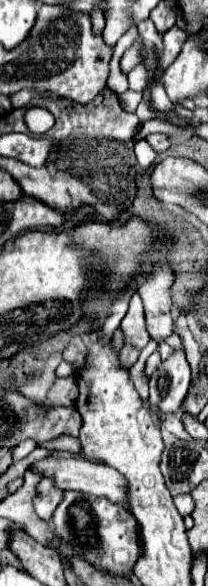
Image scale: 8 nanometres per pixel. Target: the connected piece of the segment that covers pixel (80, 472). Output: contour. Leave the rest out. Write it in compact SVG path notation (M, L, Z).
M68 457L68 459L40 459L34 463L34 469L42 475L42 477L50 477L56 481L56 487L60 489L76 489L76 491L84 491L84 493L94 493L100 497L110 499L112 503L124 507L126 511L130 511L130 499L128 499L128 481L124 475L120 475L116 469L108 467L108 465L96 465L84 459L76 459L76 457Z

